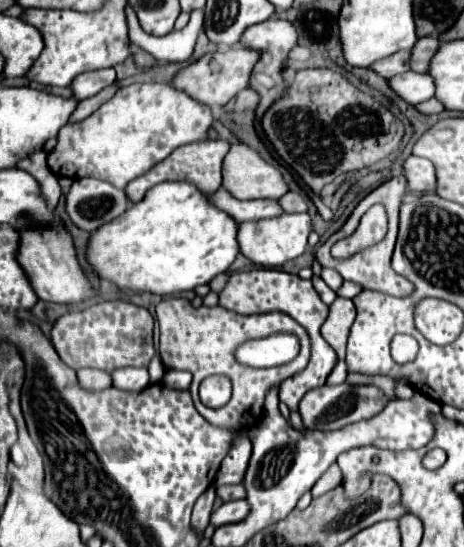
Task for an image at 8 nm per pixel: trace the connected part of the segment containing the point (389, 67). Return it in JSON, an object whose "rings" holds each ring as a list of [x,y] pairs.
{"rings":[[[398,51],[396,55],[390,55],[388,59],[380,59],[380,63],[374,63],[372,71],[384,79],[390,79],[394,75],[408,71],[408,63],[410,63],[410,51]]]}

